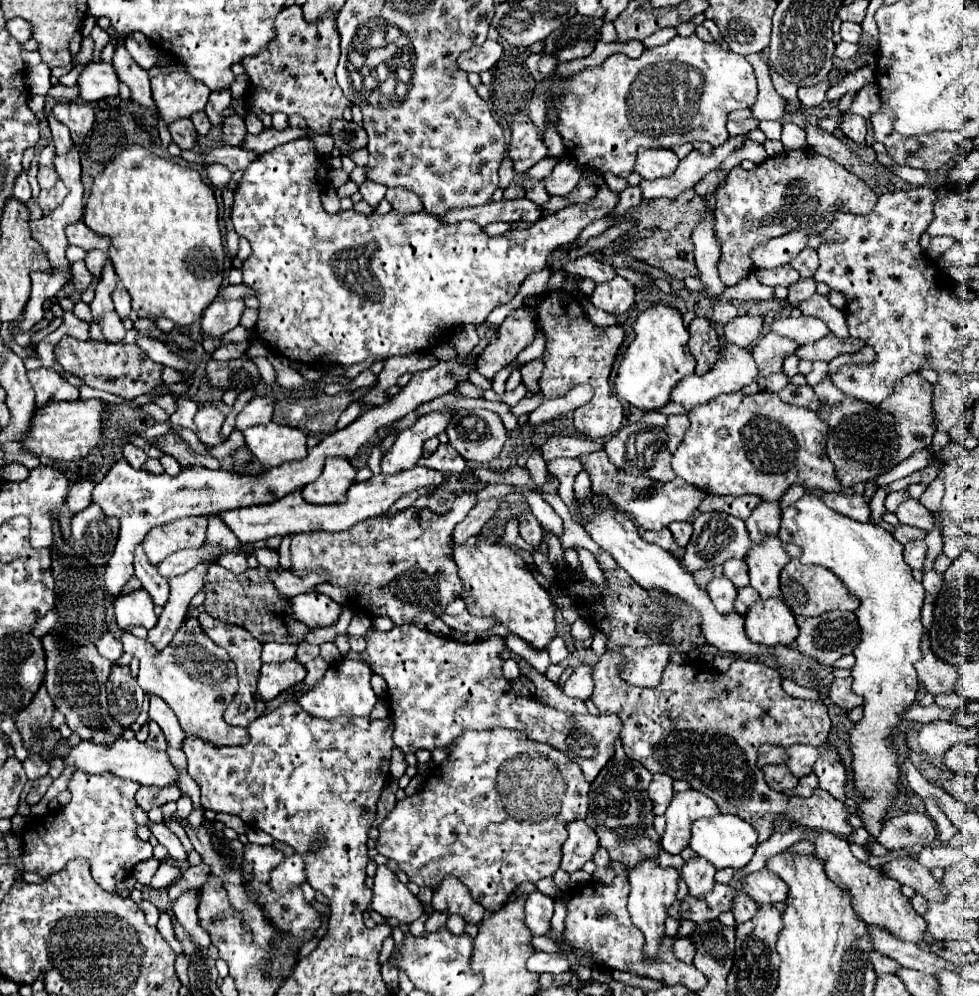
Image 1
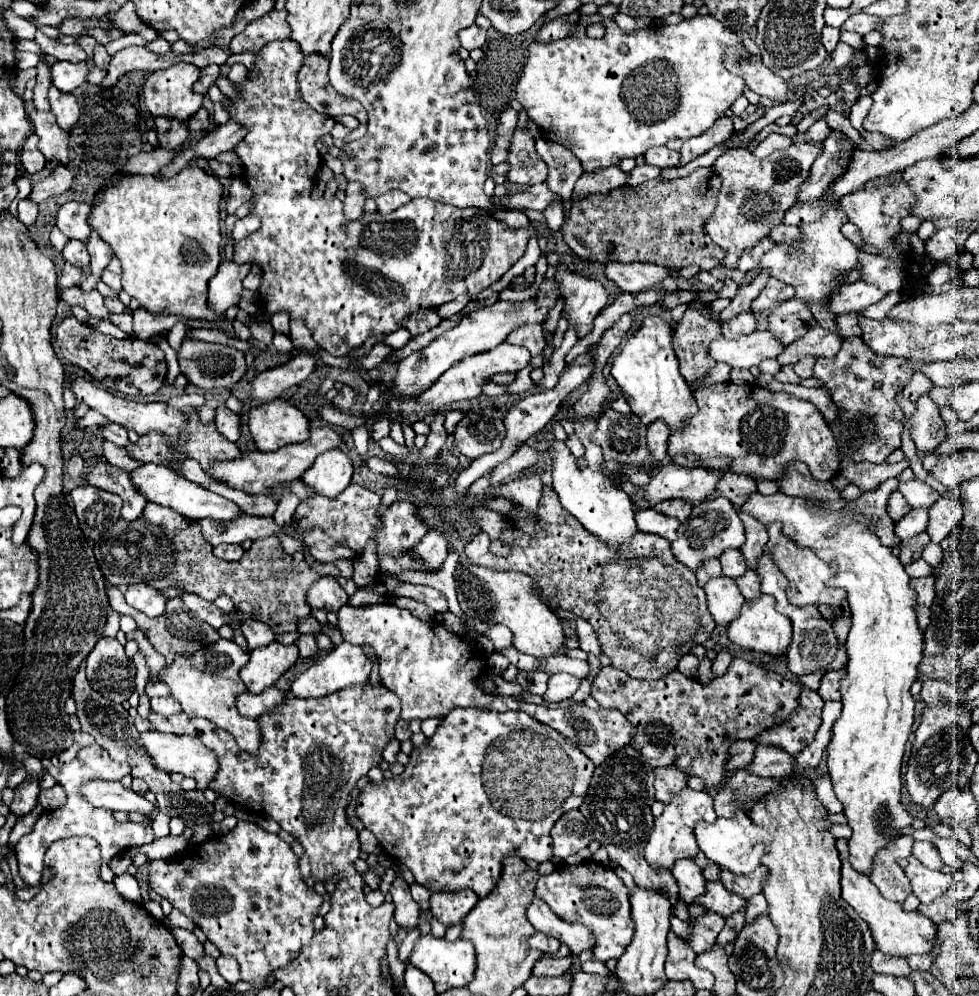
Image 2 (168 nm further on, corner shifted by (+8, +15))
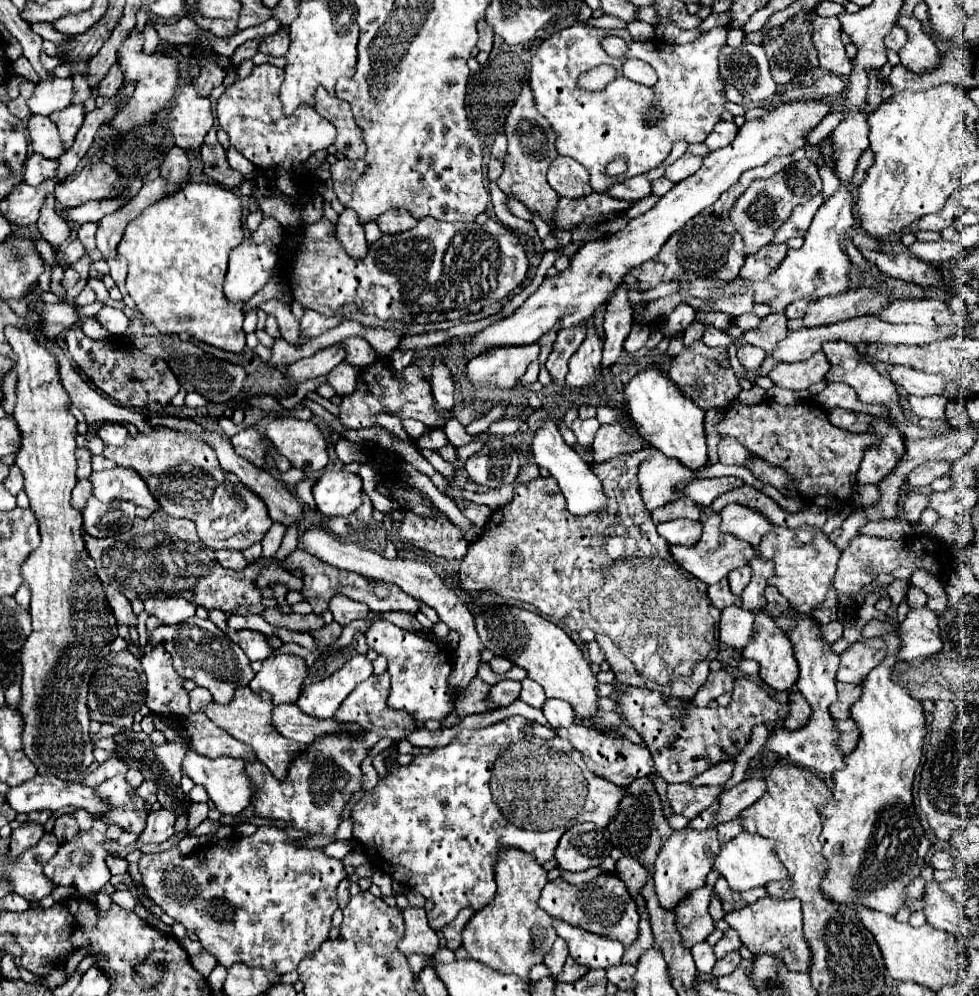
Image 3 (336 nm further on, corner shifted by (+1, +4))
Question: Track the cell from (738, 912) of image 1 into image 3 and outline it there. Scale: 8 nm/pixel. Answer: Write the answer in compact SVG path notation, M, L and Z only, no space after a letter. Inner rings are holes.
M731 952L731 954L727 954L725 958L717 960L717 964L715 964L715 966L713 966L713 970L711 970L711 976L713 976L713 978L727 976L727 974L731 974L731 972L737 968L737 964L739 964L739 962L741 962L739 952Z

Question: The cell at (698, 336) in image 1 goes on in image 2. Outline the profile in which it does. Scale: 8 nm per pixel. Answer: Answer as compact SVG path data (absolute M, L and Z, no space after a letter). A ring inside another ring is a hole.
M688 307L674 329L674 351L680 361L680 373L688 383L702 383L706 373L714 367L708 361L708 345L718 339L720 323L706 317L694 307Z

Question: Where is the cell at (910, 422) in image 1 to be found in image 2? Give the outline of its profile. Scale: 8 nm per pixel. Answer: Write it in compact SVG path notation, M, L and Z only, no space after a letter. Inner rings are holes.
M846 337L836 357L820 357L814 365L814 377L822 381L838 407L838 417L830 425L836 441L854 441L850 457L854 461L884 463L886 457L900 449L904 433L904 411L896 395L904 391L912 379L914 369L908 359L882 357L874 353L860 337Z

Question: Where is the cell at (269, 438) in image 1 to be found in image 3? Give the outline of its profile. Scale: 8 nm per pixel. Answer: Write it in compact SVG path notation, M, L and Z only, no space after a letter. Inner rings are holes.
M271 418L267 424L267 438L275 444L281 456L307 476L323 470L329 462L327 442L311 420Z

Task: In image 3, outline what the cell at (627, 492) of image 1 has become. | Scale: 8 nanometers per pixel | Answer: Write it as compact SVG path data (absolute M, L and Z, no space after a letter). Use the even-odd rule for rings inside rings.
M735 476L709 478L709 480L693 480L693 482L689 482L689 484L683 488L683 492L685 492L685 496L693 498L699 506L711 506L711 502L713 502L717 496L721 496L721 494L725 494L725 492L741 486L741 484L743 484L743 482L737 480Z

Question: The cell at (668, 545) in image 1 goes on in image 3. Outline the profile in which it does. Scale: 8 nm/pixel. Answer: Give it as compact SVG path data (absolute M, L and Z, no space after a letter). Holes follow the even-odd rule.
M671 520L657 524L659 536L663 536L669 544L683 544L683 546L691 546L699 542L701 530L703 524L695 520Z

